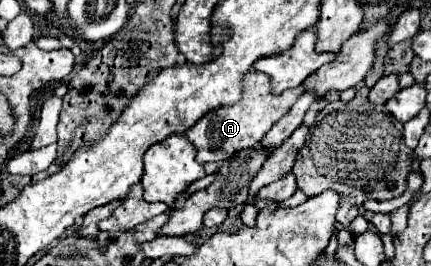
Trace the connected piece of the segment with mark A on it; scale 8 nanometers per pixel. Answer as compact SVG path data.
M253 69L245 75L243 89L245 93L239 103L229 107L217 107L217 111L203 115L189 131L185 131L187 139L197 147L197 161L201 165L209 161L225 161L239 149L257 147L269 131L269 127L273 127L273 123L277 123L277 119L281 119L291 109L291 105L303 95L301 87L275 95L271 91L271 79Z

